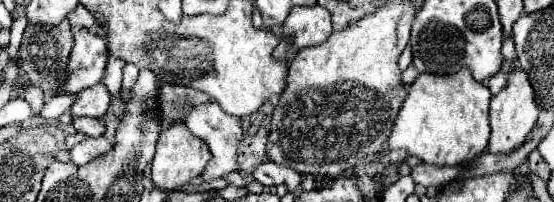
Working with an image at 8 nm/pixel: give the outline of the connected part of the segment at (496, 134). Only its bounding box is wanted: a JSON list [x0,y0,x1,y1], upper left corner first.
[488,67,538,155]

